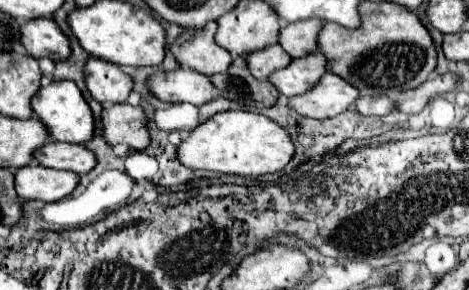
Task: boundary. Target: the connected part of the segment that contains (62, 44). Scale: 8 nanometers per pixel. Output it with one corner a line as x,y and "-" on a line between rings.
35,18
21,24
21,44
33,56
45,56
53,62
69,58
69,40
57,28
53,18

